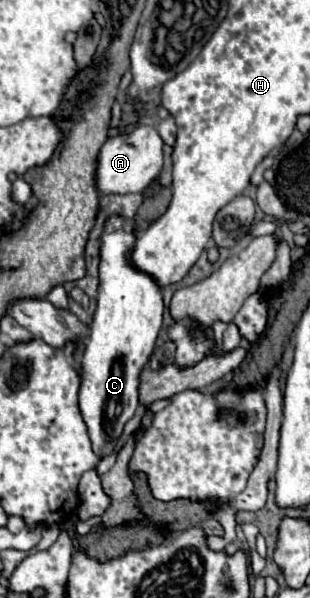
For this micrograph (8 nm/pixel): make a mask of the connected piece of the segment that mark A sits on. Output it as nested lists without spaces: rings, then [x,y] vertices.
[[[137,125],[127,135],[111,137],[99,153],[97,189],[101,195],[109,193],[143,193],[163,169],[163,139],[153,125]]]

